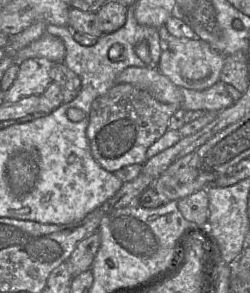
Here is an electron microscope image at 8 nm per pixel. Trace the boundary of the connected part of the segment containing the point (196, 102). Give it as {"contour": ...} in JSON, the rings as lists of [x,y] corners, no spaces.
{"contour":[[[219,80],[211,87],[201,91],[182,88],[183,102],[181,108],[184,111],[207,110],[220,112],[230,107],[234,101],[225,85]]]}

